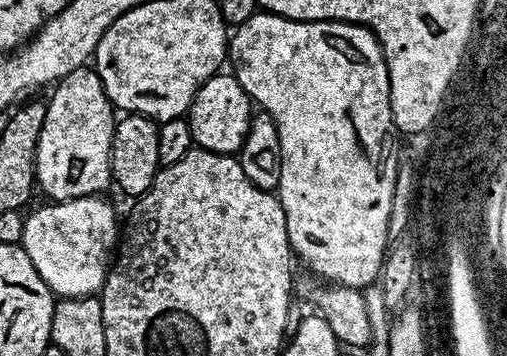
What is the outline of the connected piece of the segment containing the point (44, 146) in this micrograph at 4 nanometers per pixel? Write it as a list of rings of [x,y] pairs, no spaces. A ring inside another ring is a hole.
[[[84,65],[55,83],[53,90],[37,141],[35,181],[38,190],[43,190],[51,201],[98,196],[113,183],[111,146],[117,122],[105,85],[101,85],[101,77],[94,69]]]

